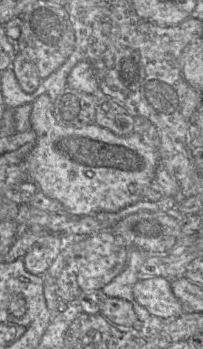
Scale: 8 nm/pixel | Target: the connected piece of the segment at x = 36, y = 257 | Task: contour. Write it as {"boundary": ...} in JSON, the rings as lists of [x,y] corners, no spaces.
{"boundary":[[[44,234],[22,258],[26,270],[31,274],[44,275],[66,242],[61,235]]]}

